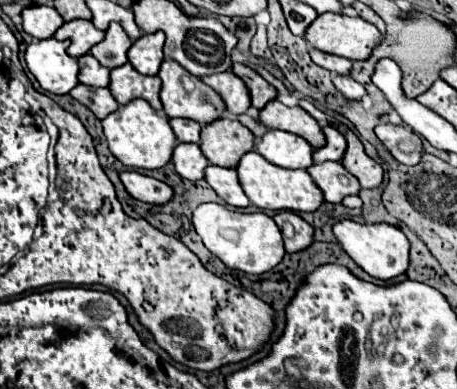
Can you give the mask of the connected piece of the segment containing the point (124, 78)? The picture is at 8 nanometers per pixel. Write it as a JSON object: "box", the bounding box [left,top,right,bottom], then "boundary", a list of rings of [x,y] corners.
{"box":[109,62,163,112],"boundary":[[[129,62],[111,70],[109,90],[119,104],[127,104],[135,98],[143,98],[153,106],[153,110],[163,112],[159,100],[159,90],[161,90],[159,76],[143,76]]]}

